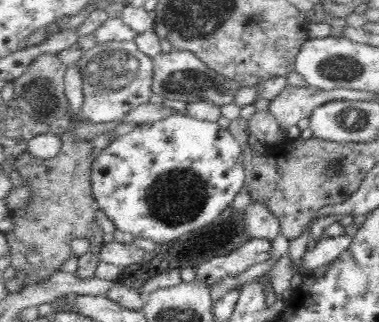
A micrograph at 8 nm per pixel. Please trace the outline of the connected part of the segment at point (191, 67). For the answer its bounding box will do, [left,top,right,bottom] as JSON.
[151,51,242,106]

